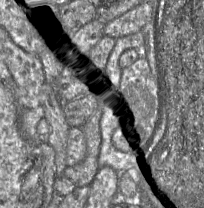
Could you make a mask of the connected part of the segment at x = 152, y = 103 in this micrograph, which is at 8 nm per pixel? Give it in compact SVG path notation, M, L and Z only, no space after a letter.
M145 56L139 57L132 65L122 69L118 85L118 100L120 123L131 135L138 154L153 137L164 111L156 76L153 75Z

